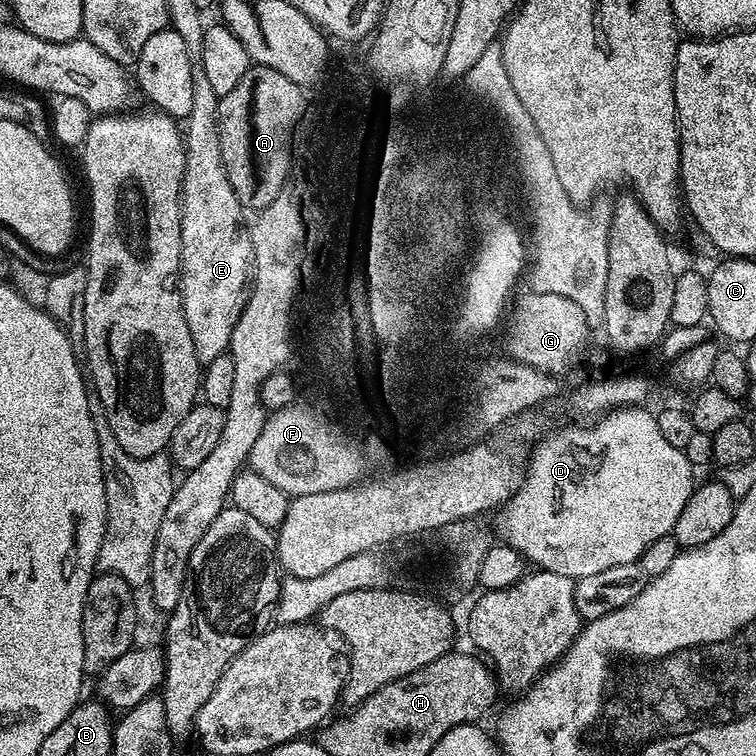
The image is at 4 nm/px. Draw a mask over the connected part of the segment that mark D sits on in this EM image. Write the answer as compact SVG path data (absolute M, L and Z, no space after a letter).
M644 406L617 408L599 417L593 423L596 424L593 428L560 428L557 432L550 433L537 446L533 460L526 464L526 479L521 483L520 489L513 492L511 500L499 509L500 517L495 517L494 524L498 529L499 539L508 544L515 552L520 553L529 565L534 564L532 566L537 569L579 578L590 574L602 574L602 570L610 570L612 566L637 563L646 550L646 546L650 546L650 542L658 542L663 536L669 535L689 498L692 497L694 466L686 458L683 448L670 446L670 442L666 442L666 438L662 438L662 430L658 430L655 415L651 411L648 413L646 409L647 407Z

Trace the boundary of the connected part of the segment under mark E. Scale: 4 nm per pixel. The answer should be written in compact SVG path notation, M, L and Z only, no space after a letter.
M203 74L193 75L194 100L190 102L190 114L183 121L184 138L184 179L180 181L180 301L190 326L190 338L194 338L194 350L201 365L207 366L214 358L228 352L228 339L248 301L252 283L252 246L240 237L240 212L242 205L234 194L222 166L222 154L218 150L218 130L216 129L216 101L218 97L206 82Z

